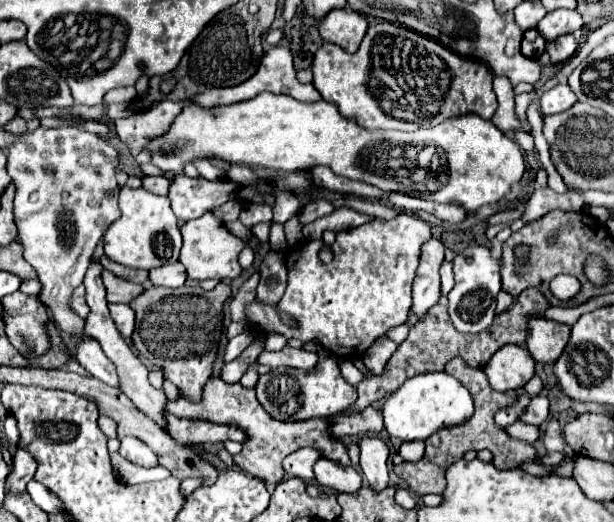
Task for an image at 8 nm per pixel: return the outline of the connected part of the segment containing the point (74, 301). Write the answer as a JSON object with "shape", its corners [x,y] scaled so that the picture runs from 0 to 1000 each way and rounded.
{"shape":[[[129,546],[129,554],[122,557],[122,569],[116,569],[116,588],[132,603],[132,607],[142,607],[145,603],[145,588],[138,580],[138,550]]]}

